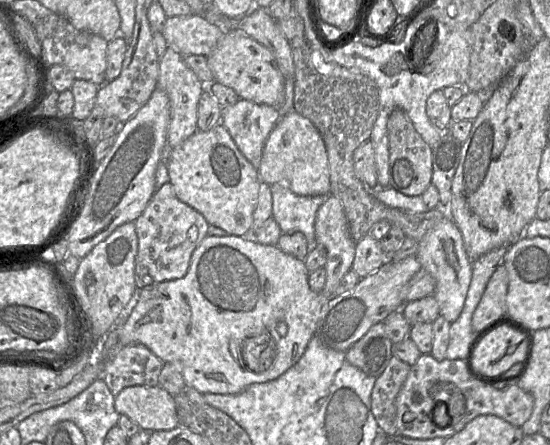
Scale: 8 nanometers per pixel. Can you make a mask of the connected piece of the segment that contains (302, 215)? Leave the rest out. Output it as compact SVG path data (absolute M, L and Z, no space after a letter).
M285 183L270 186L272 195L272 217L282 234L301 232L307 240L308 253L319 244L315 234L317 211L331 195L299 196Z

